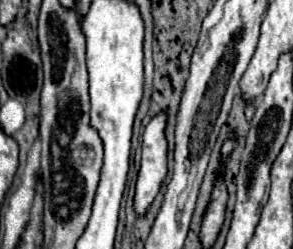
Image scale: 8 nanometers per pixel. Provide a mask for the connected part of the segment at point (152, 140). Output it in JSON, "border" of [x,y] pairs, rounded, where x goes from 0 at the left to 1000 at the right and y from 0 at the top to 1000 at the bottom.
{"border":[[[570,450],[536,458],[495,514],[488,538],[488,627],[481,683],[468,715],[461,771],[461,843],[495,859],[495,843],[529,803],[549,731],[570,707],[570,562],[563,562],[563,490]]]}

